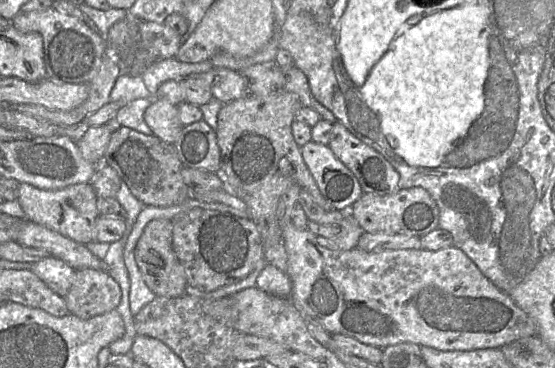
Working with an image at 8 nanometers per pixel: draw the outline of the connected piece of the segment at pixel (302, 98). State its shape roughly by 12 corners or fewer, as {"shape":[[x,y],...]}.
{"shape":[[294,66],[283,71],[284,90],[331,124],[336,117],[313,97],[308,80]]}

